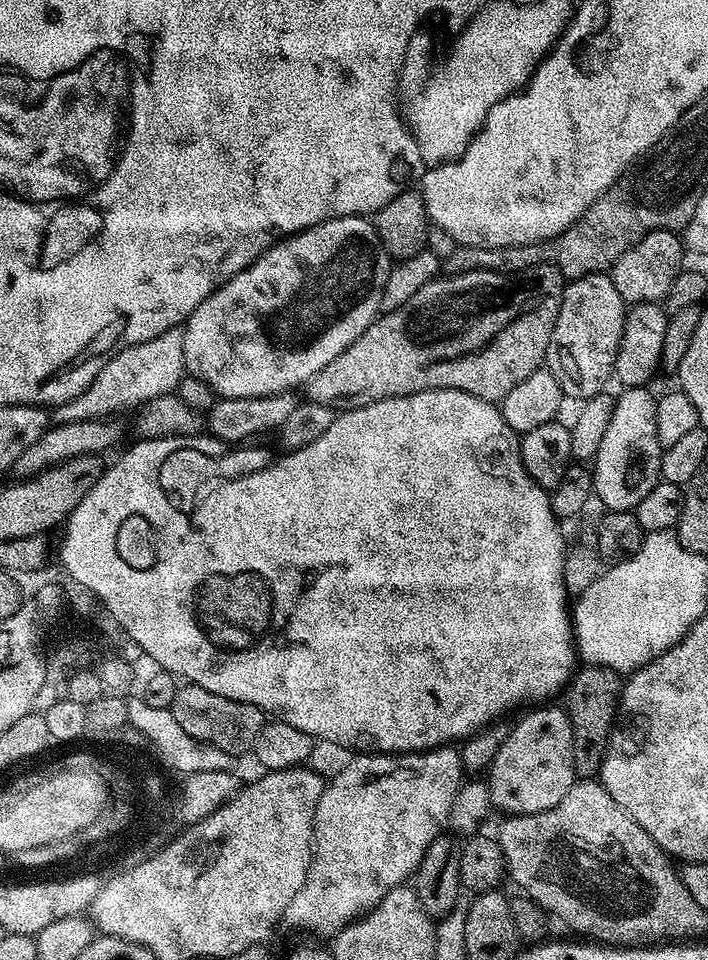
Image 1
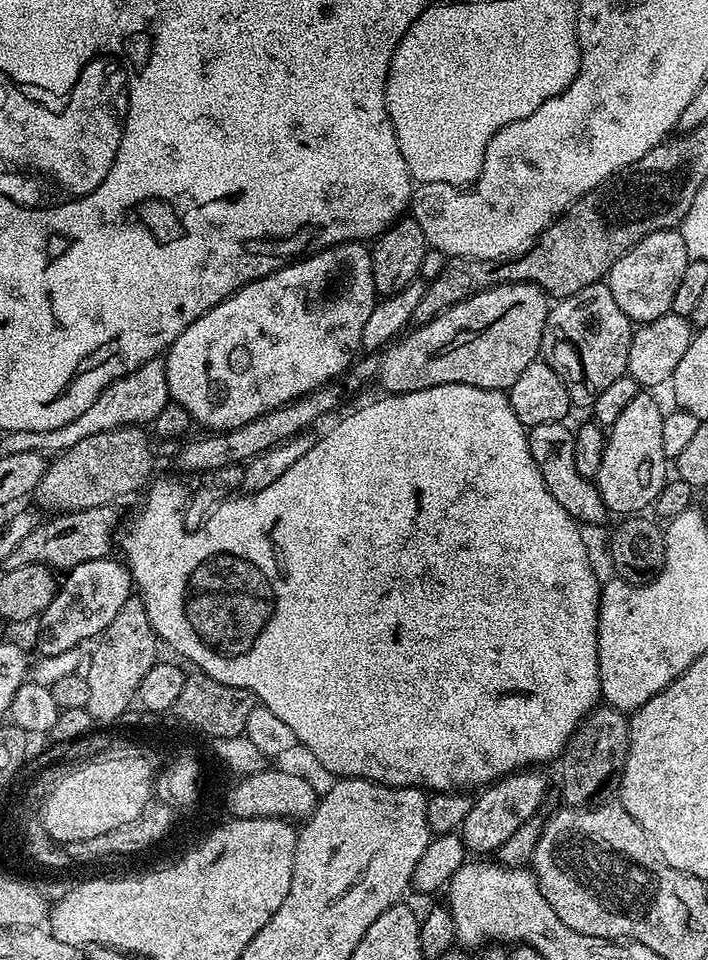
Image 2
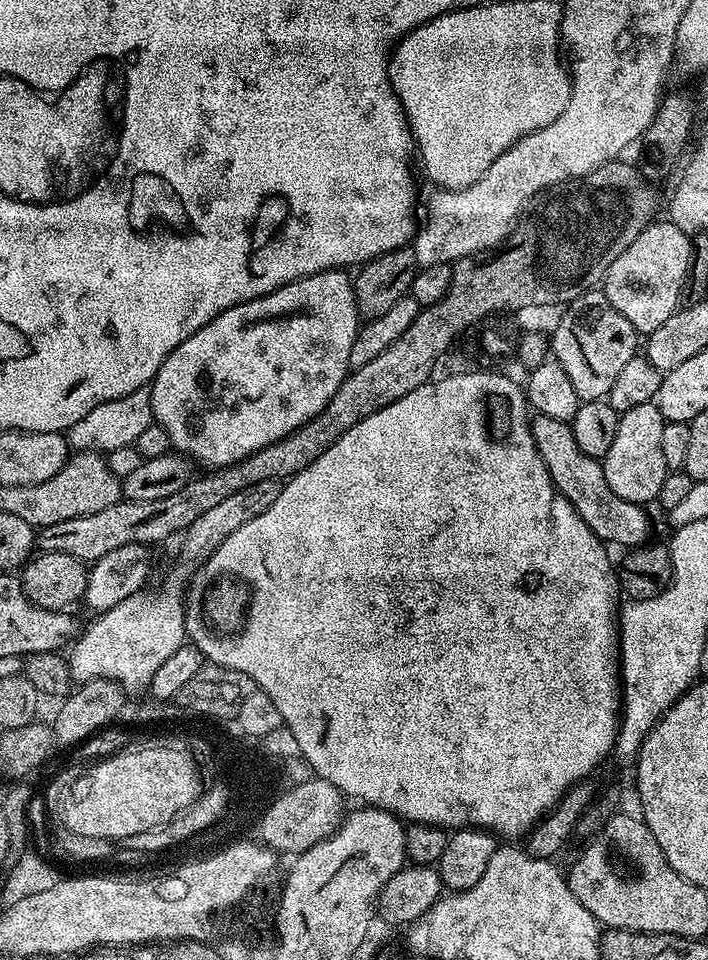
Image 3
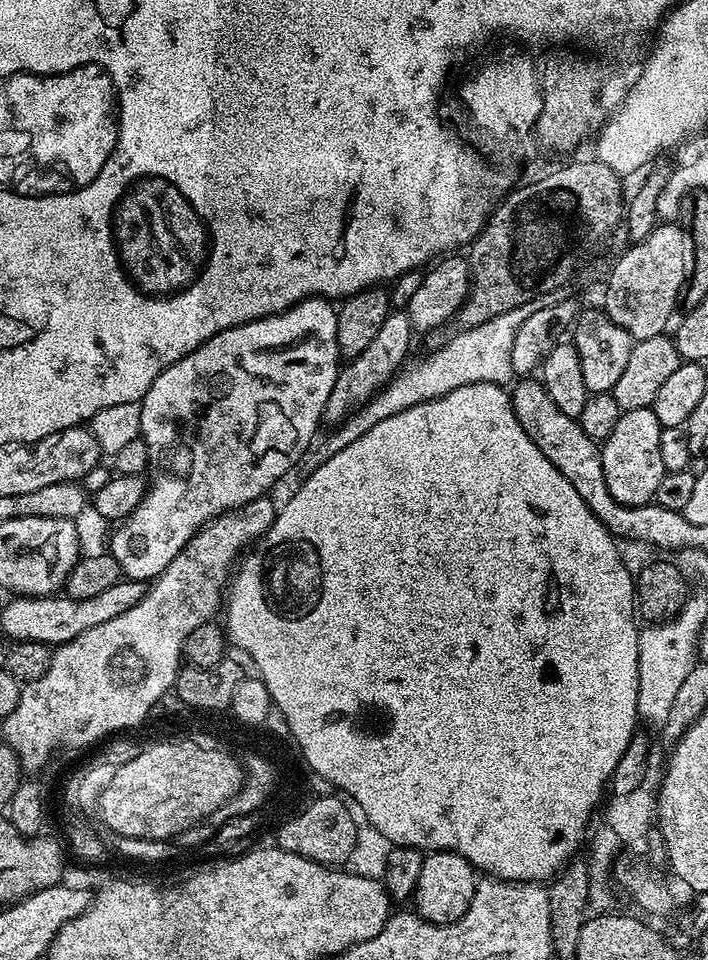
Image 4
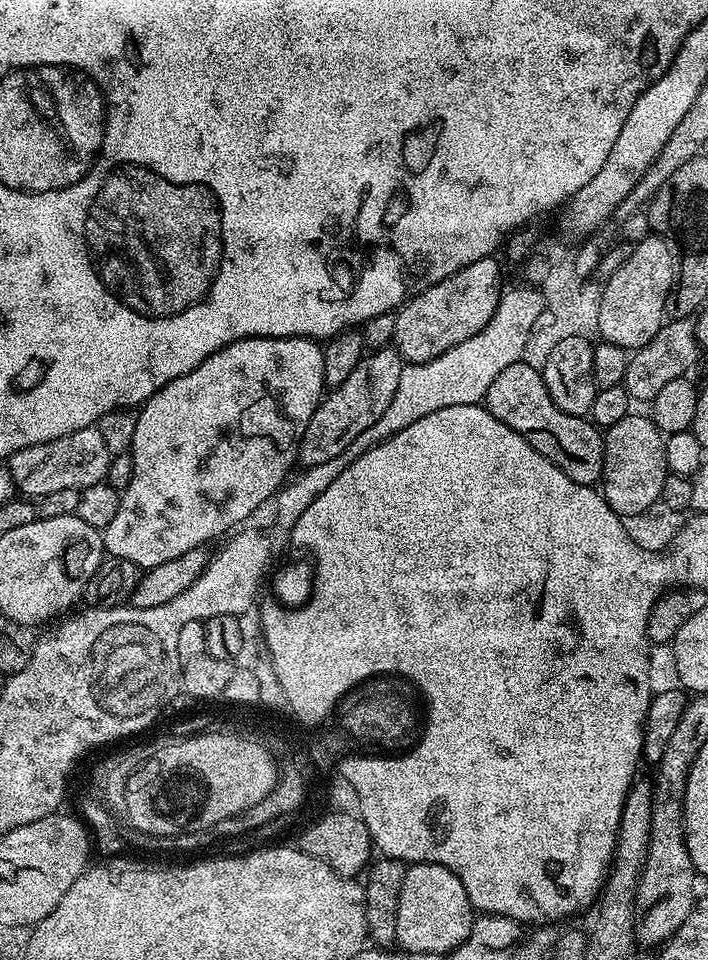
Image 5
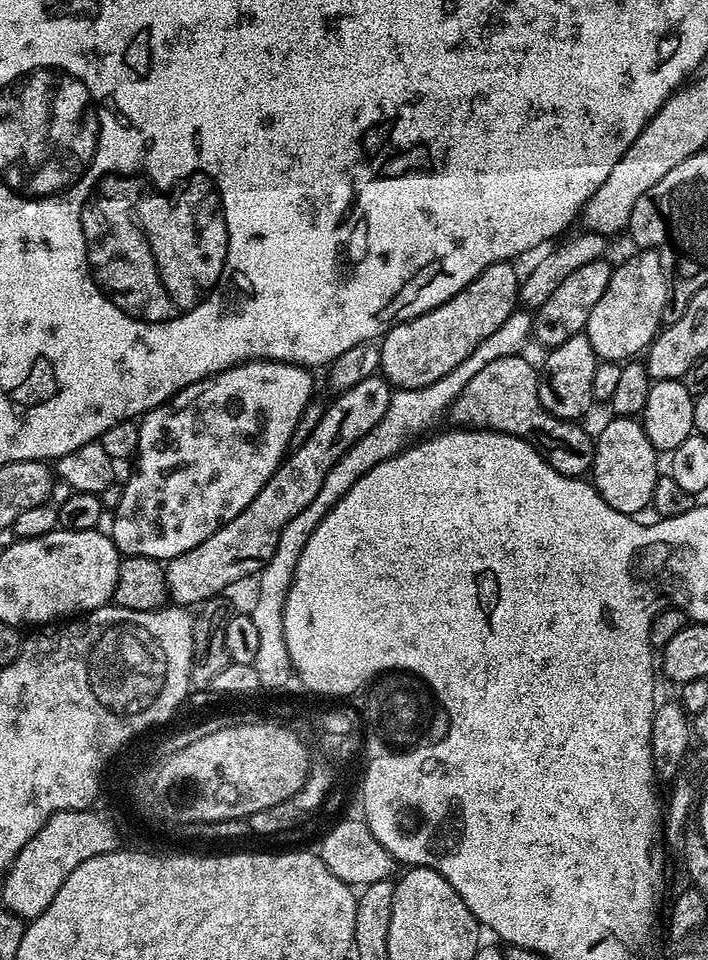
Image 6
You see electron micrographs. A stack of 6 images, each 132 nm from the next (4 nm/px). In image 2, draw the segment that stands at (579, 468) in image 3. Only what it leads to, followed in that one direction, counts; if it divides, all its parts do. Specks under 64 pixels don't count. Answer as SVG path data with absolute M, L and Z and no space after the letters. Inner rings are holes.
M561 422L558 424L539 424L533 428L527 429L528 434L528 445L530 446L530 454L534 458L534 462L538 466L538 470L542 472L542 482L546 482L546 490L550 494L554 494L554 498L558 501L558 506L562 506L562 510L566 510L572 515L573 520L577 522L583 522L585 525L594 524L594 525L603 525L605 523L604 516L606 517L606 509L604 507L604 500L600 496L600 489L596 487L595 483L589 477L582 476L578 470L578 466L574 466L574 432L570 427L567 428L567 423Z

